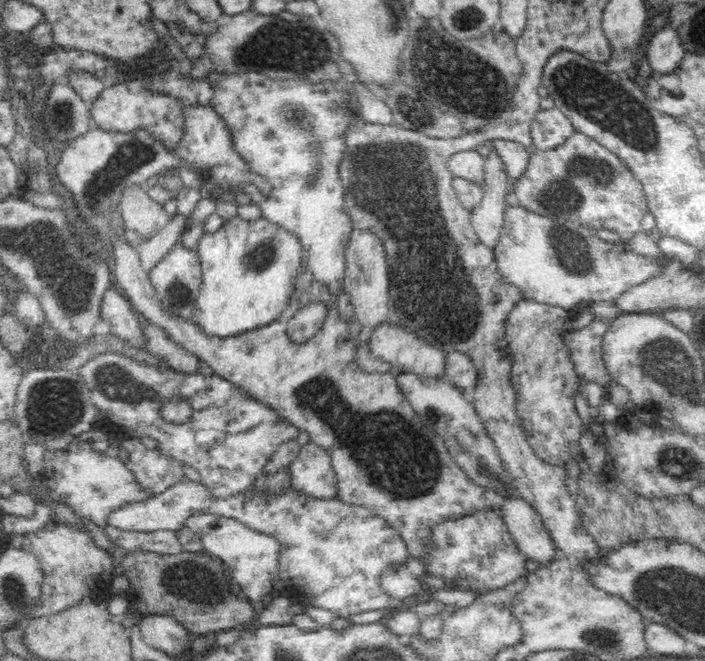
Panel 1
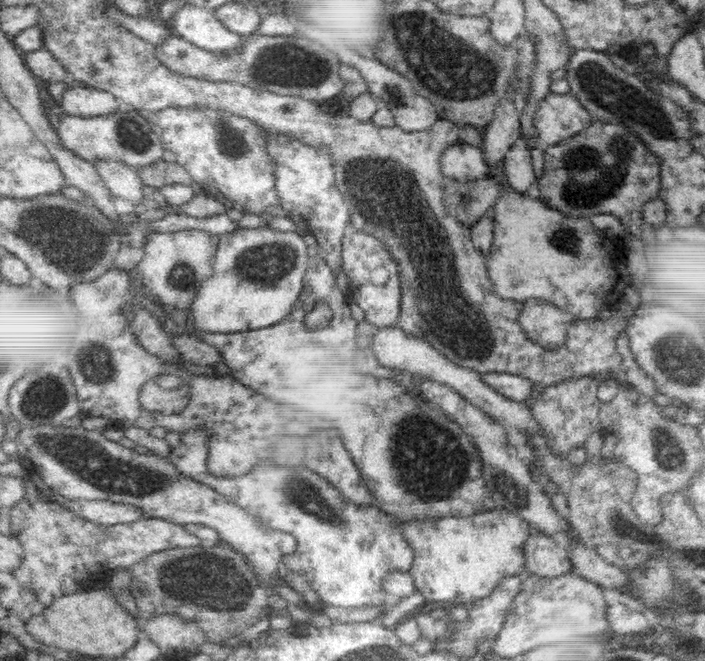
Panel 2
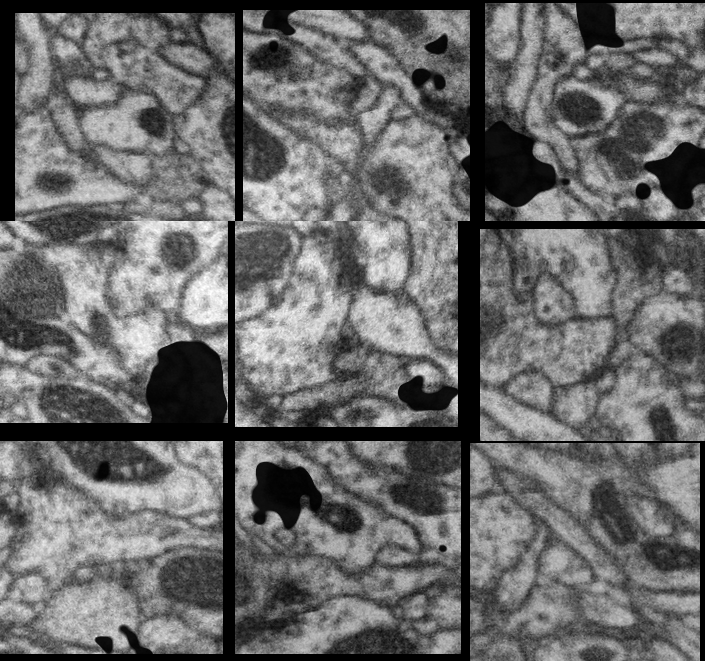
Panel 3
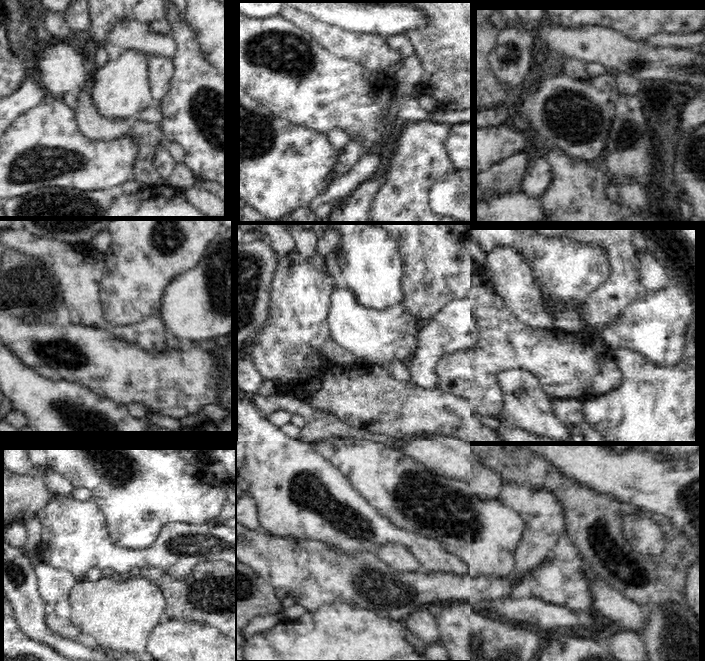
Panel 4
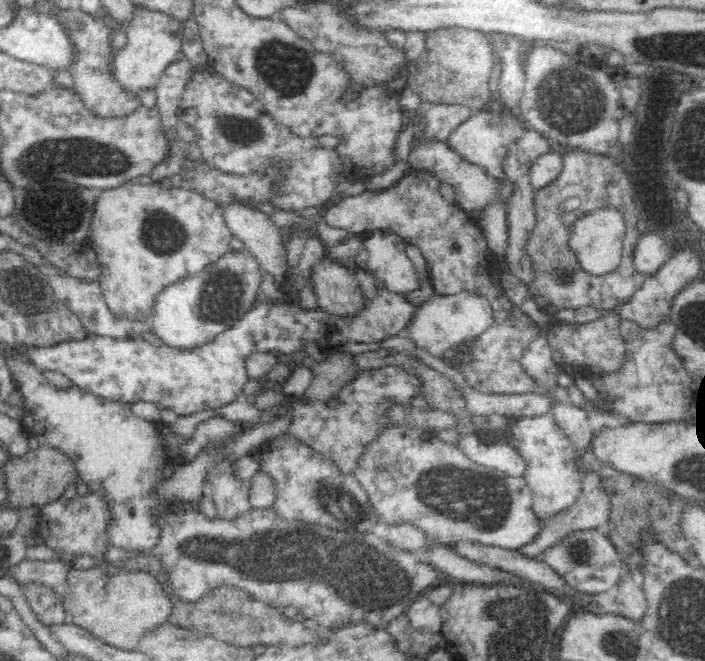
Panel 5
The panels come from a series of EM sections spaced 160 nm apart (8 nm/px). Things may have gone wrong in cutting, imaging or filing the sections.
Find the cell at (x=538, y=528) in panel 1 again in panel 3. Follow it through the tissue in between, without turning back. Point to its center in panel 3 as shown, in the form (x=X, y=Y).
(x=564, y=565)

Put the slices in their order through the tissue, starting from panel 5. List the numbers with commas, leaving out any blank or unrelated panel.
5, 4, 3, 2, 1

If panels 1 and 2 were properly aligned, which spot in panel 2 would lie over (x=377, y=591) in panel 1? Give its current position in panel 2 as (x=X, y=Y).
(x=377, y=601)

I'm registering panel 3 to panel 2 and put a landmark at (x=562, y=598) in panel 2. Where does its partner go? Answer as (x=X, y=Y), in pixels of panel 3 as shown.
(x=571, y=600)

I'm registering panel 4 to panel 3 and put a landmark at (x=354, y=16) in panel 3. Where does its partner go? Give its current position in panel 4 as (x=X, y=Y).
(x=362, y=10)

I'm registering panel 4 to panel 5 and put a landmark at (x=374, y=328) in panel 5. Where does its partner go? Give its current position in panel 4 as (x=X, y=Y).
(x=364, y=342)

